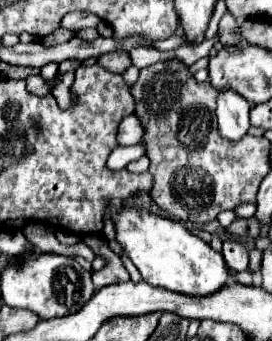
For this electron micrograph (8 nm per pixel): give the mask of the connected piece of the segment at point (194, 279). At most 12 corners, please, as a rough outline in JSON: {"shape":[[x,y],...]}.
{"shape":[[124,206],[116,240],[152,286],[206,296],[222,254],[178,220]]}

